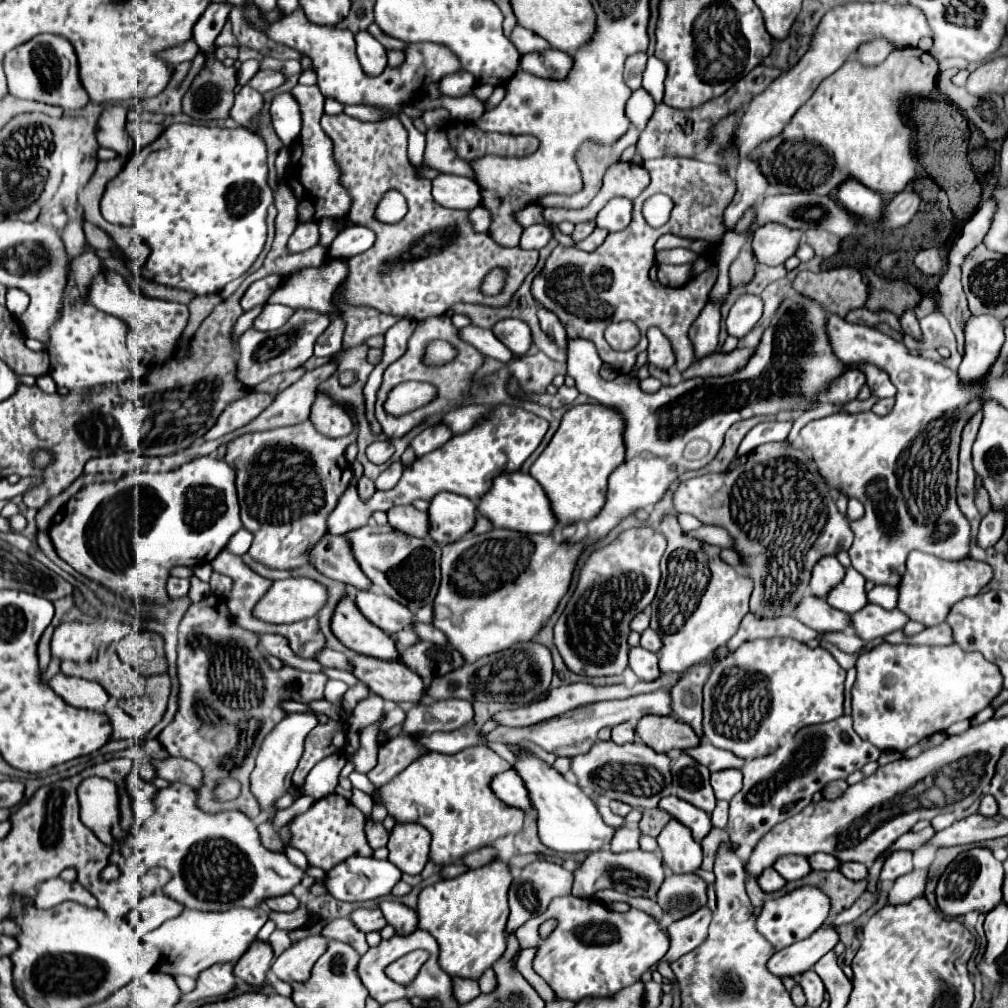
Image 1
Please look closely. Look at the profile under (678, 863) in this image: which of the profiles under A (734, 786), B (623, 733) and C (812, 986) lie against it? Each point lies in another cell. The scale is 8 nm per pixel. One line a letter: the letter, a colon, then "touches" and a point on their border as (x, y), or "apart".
A: apart
B: apart
C: apart

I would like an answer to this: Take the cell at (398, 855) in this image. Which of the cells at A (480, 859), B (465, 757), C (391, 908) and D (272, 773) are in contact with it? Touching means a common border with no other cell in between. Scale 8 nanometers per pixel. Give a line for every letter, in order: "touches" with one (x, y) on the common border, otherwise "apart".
A: apart
B: touches (424, 828)
C: apart
D: apart

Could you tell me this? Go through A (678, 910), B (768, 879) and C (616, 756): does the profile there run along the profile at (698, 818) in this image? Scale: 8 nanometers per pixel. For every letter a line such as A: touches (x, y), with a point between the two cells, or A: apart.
A: apart
B: apart
C: touches (663, 798)

